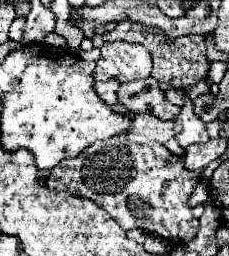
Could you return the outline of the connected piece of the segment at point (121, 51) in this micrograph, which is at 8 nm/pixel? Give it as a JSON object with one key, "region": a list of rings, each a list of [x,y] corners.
{"region":[[[104,43],[102,57],[96,63],[94,77],[96,81],[118,79],[122,83],[150,77],[152,59],[138,43]]]}

